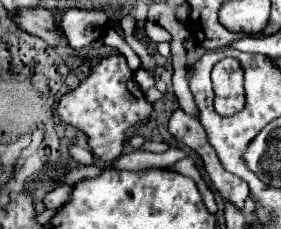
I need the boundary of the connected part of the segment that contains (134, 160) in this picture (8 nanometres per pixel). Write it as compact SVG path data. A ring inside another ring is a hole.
M170 148L162 154L152 154L152 152L128 152L122 154L112 168L116 170L128 170L128 172L138 172L138 170L150 170L150 168L170 168L174 162L184 158L186 152L178 148Z

